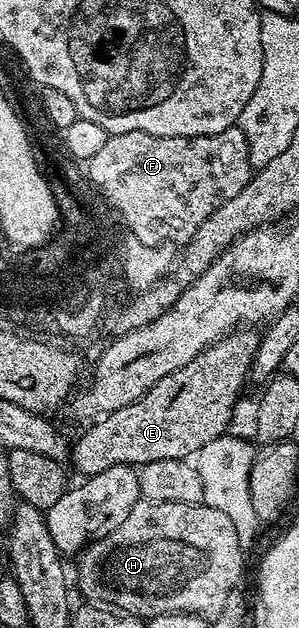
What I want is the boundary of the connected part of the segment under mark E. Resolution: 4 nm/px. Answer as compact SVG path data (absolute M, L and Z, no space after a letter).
M237 328L227 338L219 338L213 346L207 346L190 364L170 376L162 376L154 388L150 388L134 404L118 408L118 412L105 414L103 418L93 421L92 426L80 439L70 446L70 463L80 476L91 476L106 472L106 468L131 466L139 468L154 460L188 460L196 456L206 444L227 435L232 422L232 413L236 410L236 401L240 398L240 389L252 373L252 358L259 346L259 333L252 328Z

